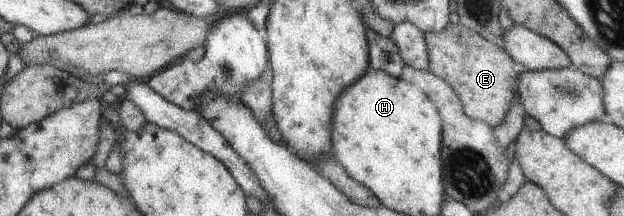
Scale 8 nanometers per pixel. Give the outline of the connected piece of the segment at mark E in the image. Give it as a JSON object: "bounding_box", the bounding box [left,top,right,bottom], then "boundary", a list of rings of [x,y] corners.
{"bounding_box":[423,22,518,127],"boundary":[[[448,22],[440,32],[423,33],[423,37],[428,55],[427,70],[452,87],[463,113],[468,118],[485,122],[489,127],[503,121],[512,97],[518,97],[517,75],[512,69],[514,61],[508,53],[459,22],[452,25]]]}

